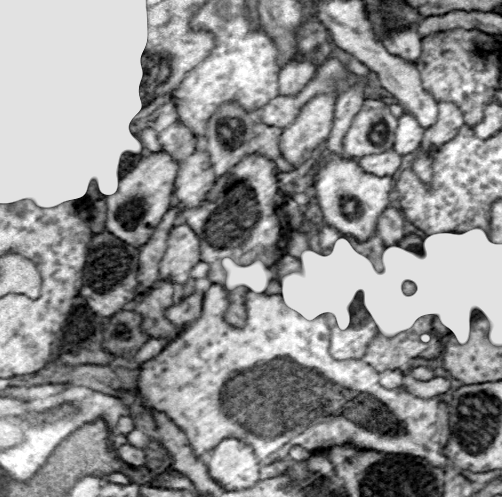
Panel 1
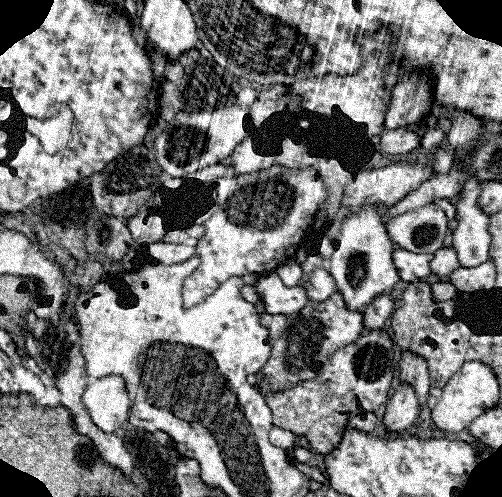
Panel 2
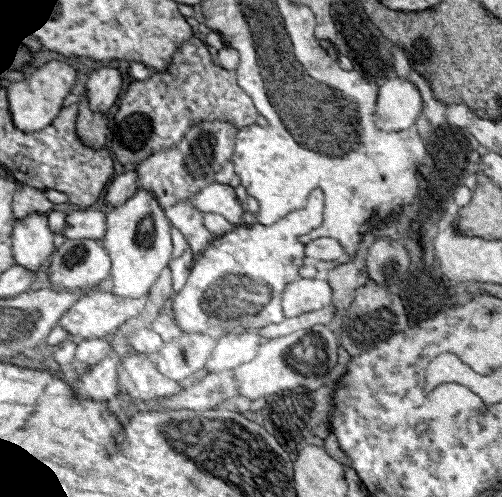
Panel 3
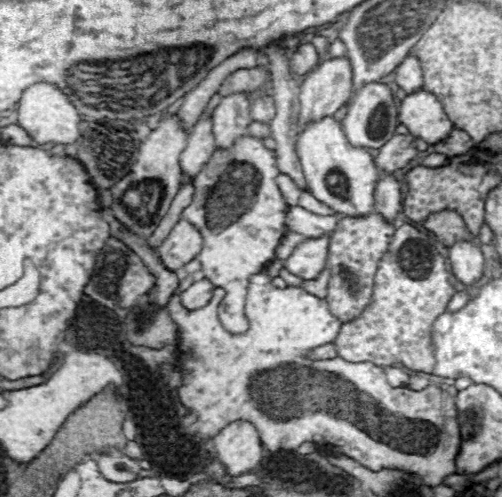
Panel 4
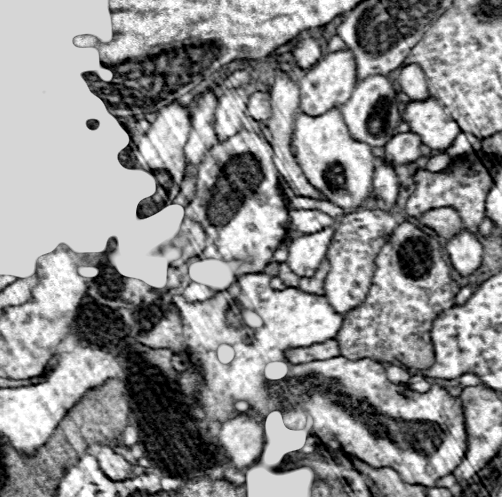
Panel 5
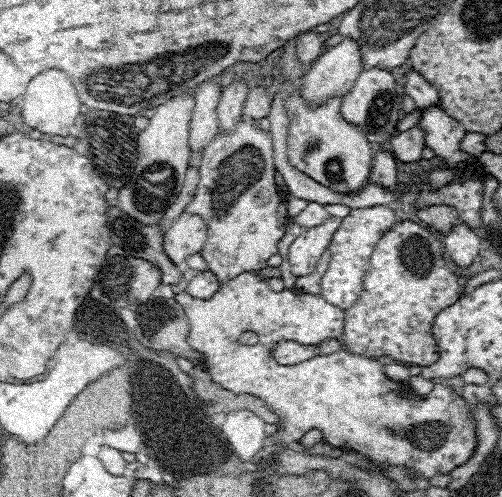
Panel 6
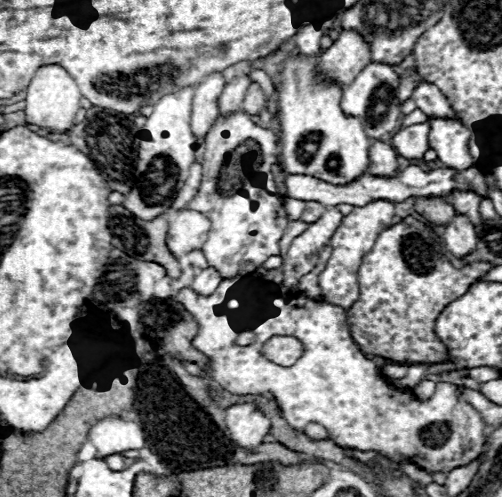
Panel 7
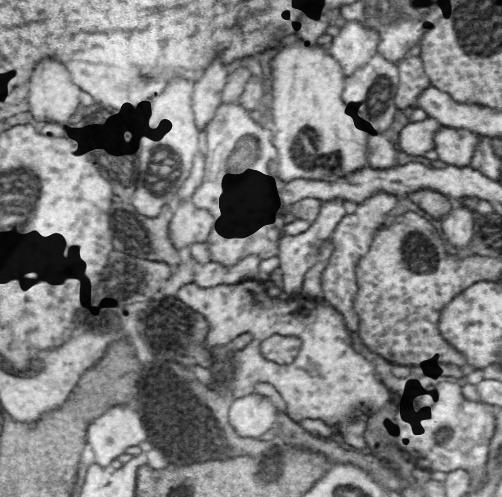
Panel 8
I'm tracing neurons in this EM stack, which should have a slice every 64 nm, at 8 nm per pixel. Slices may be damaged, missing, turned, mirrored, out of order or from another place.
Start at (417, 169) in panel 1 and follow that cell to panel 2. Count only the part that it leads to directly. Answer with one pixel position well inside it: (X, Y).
(442, 292)

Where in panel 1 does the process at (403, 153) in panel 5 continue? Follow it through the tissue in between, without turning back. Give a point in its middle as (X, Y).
(385, 165)

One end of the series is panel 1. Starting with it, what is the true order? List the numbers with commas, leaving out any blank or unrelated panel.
1, 2, 3, 4, 5, 6, 7, 8

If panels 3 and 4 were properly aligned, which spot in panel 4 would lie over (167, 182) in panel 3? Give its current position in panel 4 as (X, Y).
(358, 243)

